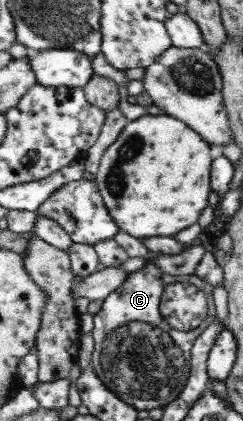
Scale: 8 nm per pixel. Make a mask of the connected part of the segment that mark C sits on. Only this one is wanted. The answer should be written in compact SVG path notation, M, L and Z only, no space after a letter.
M149 258L142 269L132 272L128 276L128 279L124 281L121 289L113 291L106 297L100 311L95 314L95 327L91 331L94 338L94 352L92 353L91 364L101 378L105 377L105 375L102 375L102 373L104 373L104 367L102 367L102 359L100 359L100 357L102 357L102 341L104 341L114 329L124 327L124 325L128 325L128 323L132 323L132 321L146 321L146 323L150 323L150 325L154 325L154 327L160 327L160 329L168 331L168 333L174 337L174 343L186 351L186 359L190 359L192 348L195 346L194 343L196 343L196 340L202 335L202 332L207 329L207 324L202 324L200 327L192 329L192 331L180 331L180 329L174 329L174 327L162 317L160 308L164 290L167 285L176 283L176 281L178 281L178 279L176 279L175 275L164 273L164 271L156 265L156 261Z

